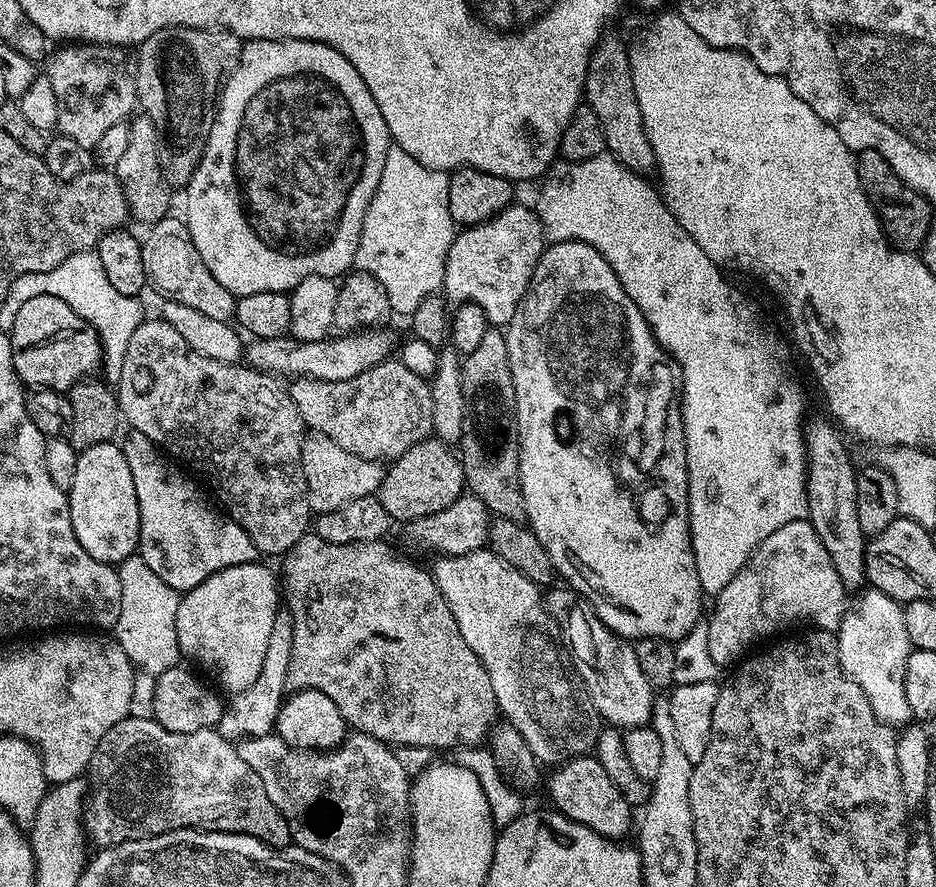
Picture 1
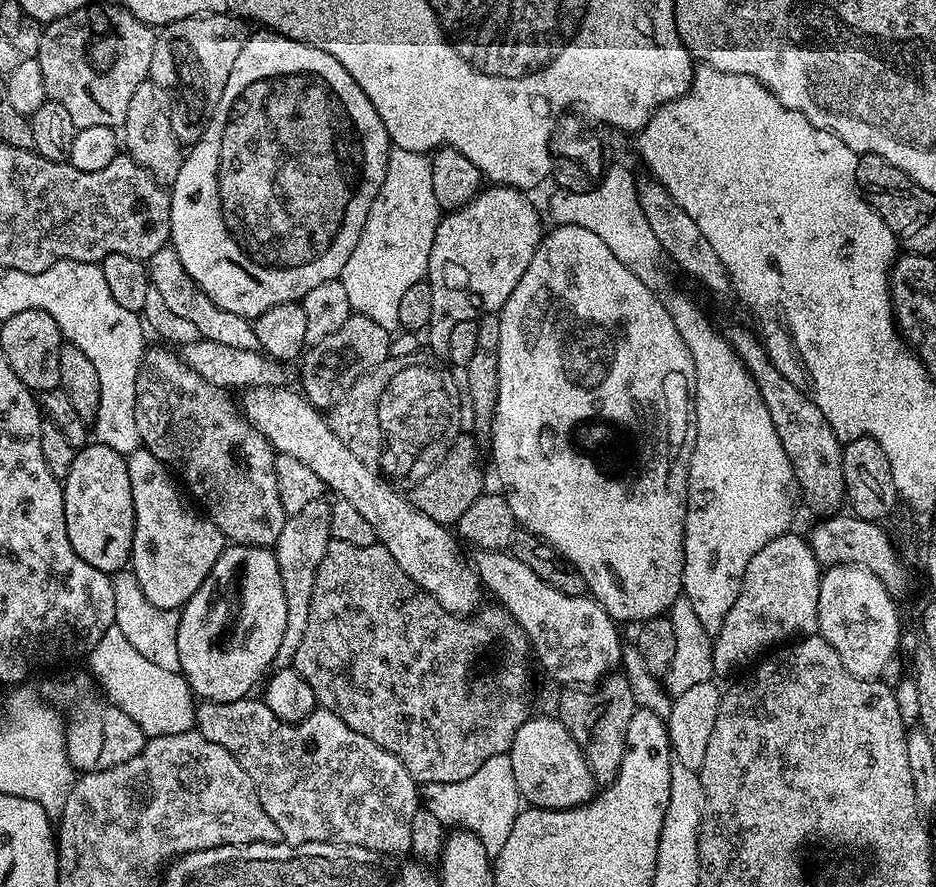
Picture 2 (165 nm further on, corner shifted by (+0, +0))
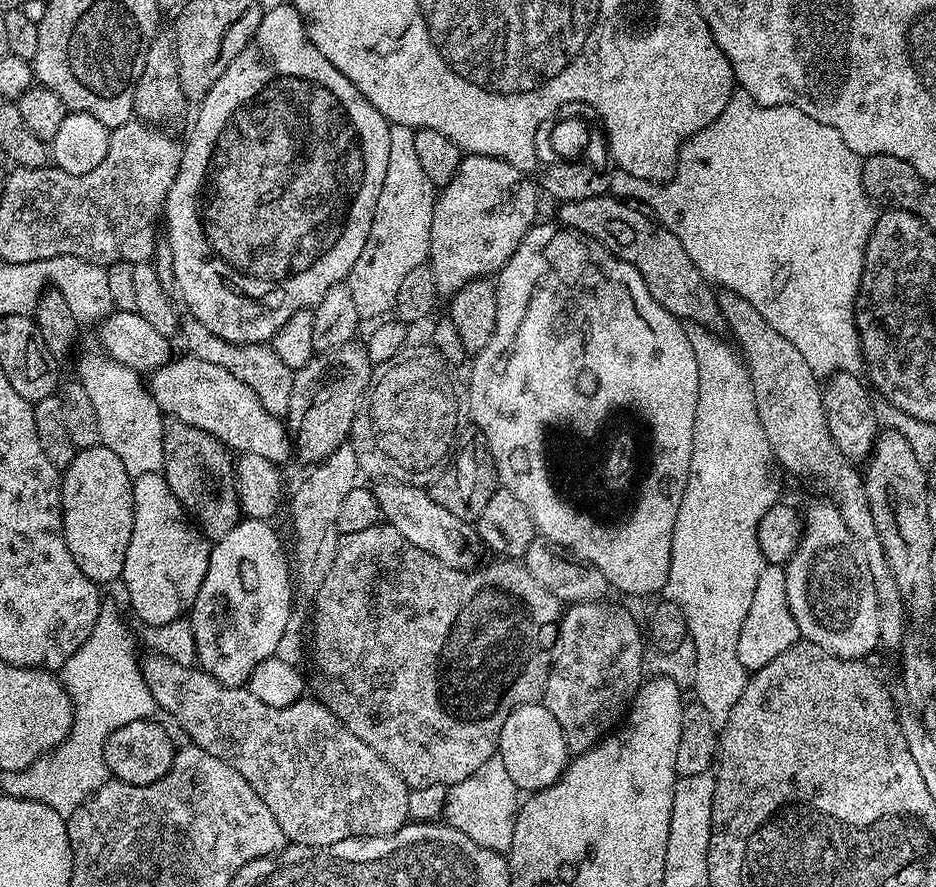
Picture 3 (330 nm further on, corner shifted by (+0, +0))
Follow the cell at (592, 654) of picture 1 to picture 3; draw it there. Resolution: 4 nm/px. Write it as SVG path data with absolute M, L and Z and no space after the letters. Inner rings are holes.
M387 478L375 485L376 501L380 507L380 515L406 542L414 542L418 550L426 550L426 554L434 554L440 562L446 562L451 568L471 570L477 567L476 555L482 552L480 536L469 521L450 514L450 510L438 506L434 502L431 491L419 484L400 484L397 480Z

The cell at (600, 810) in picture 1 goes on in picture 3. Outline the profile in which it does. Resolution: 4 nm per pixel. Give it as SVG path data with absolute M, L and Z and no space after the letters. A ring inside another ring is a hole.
M540 702L518 706L510 718L506 718L500 735L498 755L514 786L524 794L541 792L543 788L558 782L570 763L568 743L562 734L562 726L558 726L558 718L554 718L554 714L550 714L550 710L546 710Z

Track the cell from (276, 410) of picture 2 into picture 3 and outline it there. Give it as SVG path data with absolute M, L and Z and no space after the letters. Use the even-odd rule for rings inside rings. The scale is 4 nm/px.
M191 354L183 355L177 360L169 359L150 376L152 397L165 417L206 430L206 434L218 438L233 453L262 454L273 464L283 465L283 460L294 452L285 421L270 414L250 386L234 378L230 370L222 370L214 362L202 362L202 358Z

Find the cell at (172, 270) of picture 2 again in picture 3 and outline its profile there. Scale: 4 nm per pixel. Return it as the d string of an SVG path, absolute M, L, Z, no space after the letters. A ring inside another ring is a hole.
M185 315L181 319L179 335L184 336L184 344L188 347L185 349L191 355L202 358L202 362L214 362L214 366L222 366L222 370L230 370L230 374L234 374L234 378L238 378L246 386L250 386L250 390L258 396L258 402L262 402L262 406L266 410L270 410L270 414L281 418L287 417L290 410L290 390L294 370L290 366L286 366L286 362L282 362L282 358L278 358L278 354L274 354L271 346L267 343L235 344L226 342L222 338L218 338L218 334L206 330L206 326L202 326L202 322L198 322L198 318L189 315Z

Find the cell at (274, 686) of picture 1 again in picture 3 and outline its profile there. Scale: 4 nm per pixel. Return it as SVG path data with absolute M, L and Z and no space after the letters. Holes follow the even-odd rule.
M346 442L309 472L312 473L290 492L290 500L292 496L290 556L294 561L295 583L297 580L308 594L312 594L322 586L322 578L330 574L330 566L334 562L334 554L341 537L338 530L338 510L342 498L350 494L352 488L357 487L356 476L359 477L361 471L351 443Z

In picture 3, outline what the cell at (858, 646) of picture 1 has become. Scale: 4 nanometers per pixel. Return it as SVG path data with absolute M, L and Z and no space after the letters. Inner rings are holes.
M823 499L803 509L804 534L800 537L796 553L783 565L790 614L794 614L794 622L798 622L798 630L803 639L822 646L822 650L843 660L864 660L872 651L880 648L878 597L874 594L874 578L870 578L864 553L846 528L842 514L831 499Z

